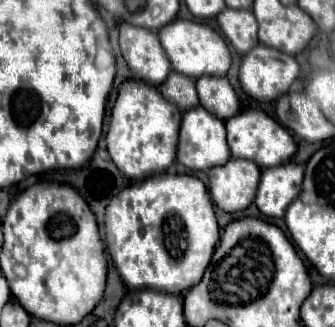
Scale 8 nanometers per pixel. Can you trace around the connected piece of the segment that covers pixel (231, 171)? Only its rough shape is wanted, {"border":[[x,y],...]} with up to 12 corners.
{"border":[[230,158],[208,170],[212,202],[224,212],[250,206],[260,168]]}

